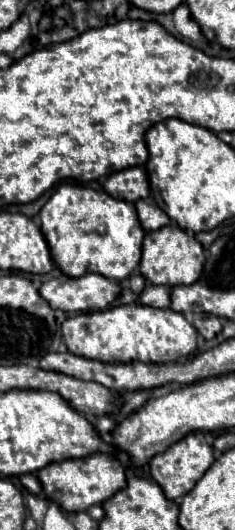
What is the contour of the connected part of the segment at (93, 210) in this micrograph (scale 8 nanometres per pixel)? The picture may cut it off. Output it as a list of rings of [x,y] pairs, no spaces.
[[[62,184],[42,206],[40,220],[52,260],[66,276],[98,272],[110,280],[124,280],[140,262],[144,230],[132,202],[116,200],[86,186]]]

